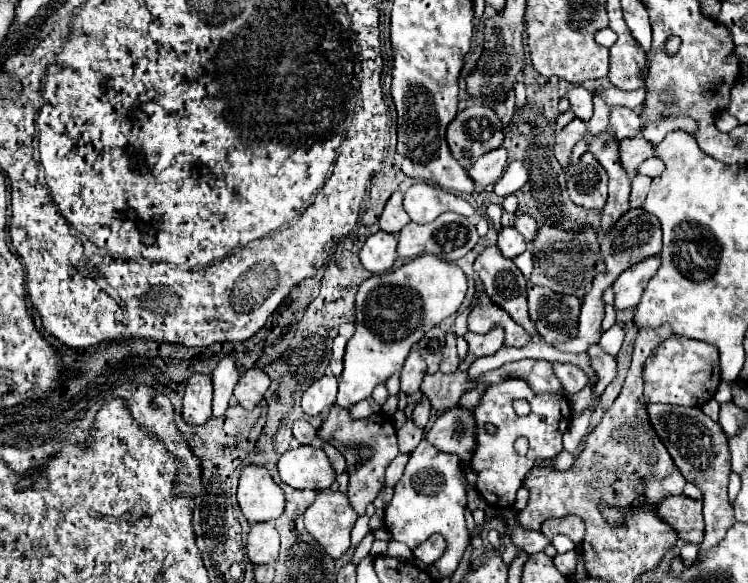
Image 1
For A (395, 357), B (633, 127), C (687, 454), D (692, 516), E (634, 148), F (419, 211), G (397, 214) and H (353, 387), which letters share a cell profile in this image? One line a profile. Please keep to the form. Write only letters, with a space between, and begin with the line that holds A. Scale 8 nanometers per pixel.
A H
B
C
D
E
F
G

